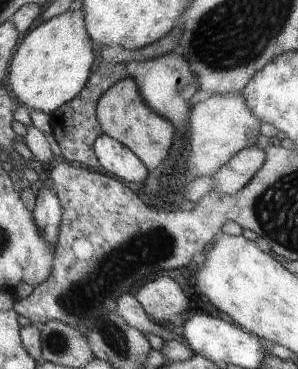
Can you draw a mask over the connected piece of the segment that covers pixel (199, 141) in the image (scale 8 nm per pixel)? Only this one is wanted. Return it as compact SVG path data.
M207 94L201 98L195 98L191 114L189 114L189 124L191 124L191 138L189 138L189 156L185 162L187 174L201 178L201 176L211 176L219 168L223 168L235 154L241 150L255 146L255 140L259 134L259 124L261 120L247 108L245 96L243 94Z

